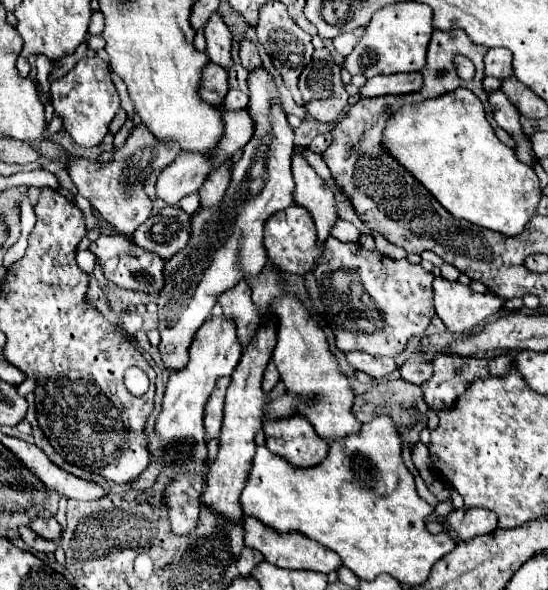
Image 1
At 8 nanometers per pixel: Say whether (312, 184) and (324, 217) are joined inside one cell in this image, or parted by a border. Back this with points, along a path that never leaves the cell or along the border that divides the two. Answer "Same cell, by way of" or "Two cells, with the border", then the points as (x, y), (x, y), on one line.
Same cell, by way of (325, 203)

